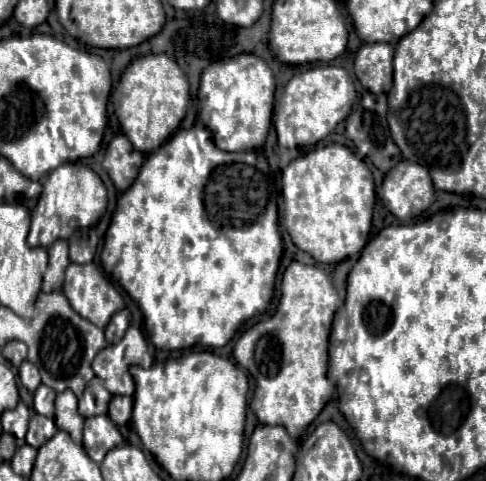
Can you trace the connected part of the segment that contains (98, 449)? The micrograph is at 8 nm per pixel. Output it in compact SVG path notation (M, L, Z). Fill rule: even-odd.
M92 416L86 418L84 424L84 450L94 462L102 462L102 458L114 446L124 444L122 434L118 432L116 424L108 416Z

